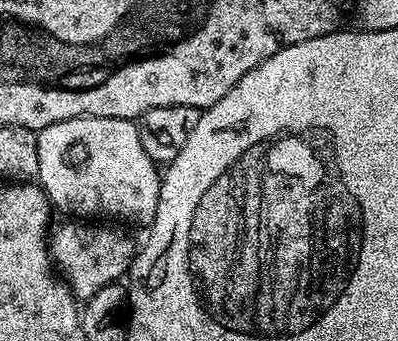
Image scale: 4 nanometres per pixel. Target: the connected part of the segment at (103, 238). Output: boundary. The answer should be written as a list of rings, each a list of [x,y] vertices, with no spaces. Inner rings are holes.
[[[65,220],[61,227],[52,231],[49,239],[49,253],[56,269],[78,300],[87,300],[107,284],[124,279],[128,275],[135,257],[135,245],[121,230],[112,230],[109,224],[90,224],[85,220]]]

